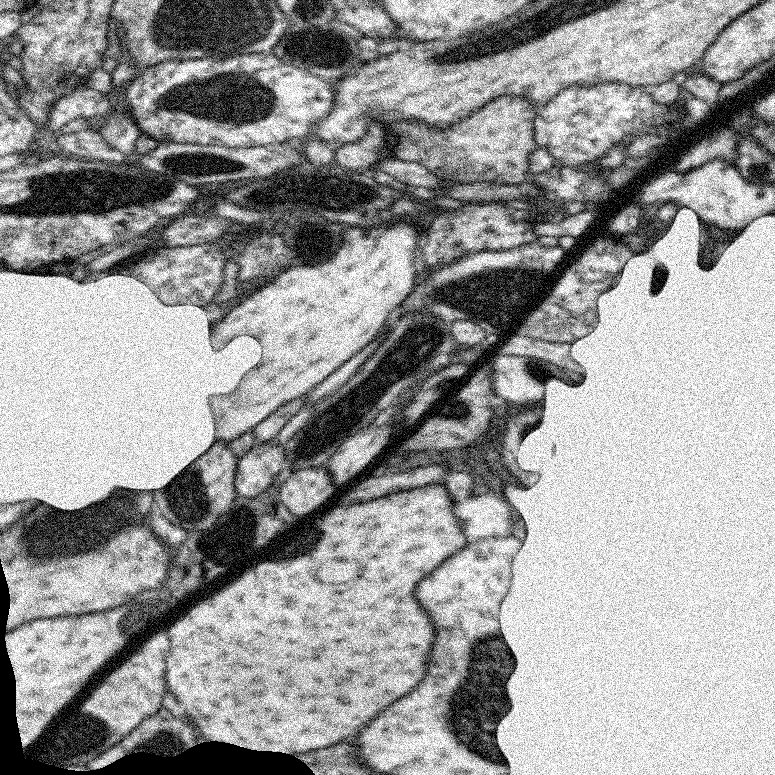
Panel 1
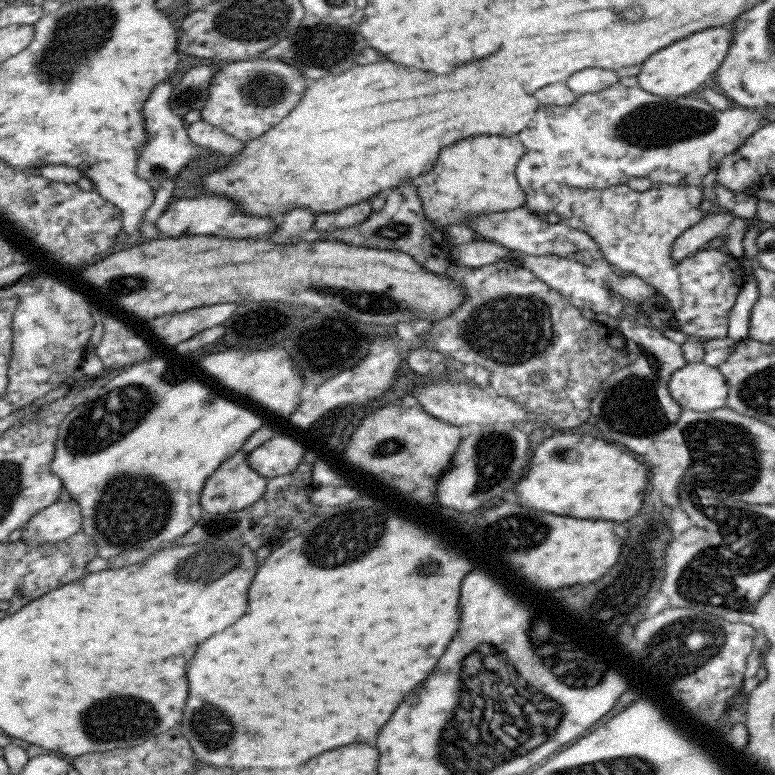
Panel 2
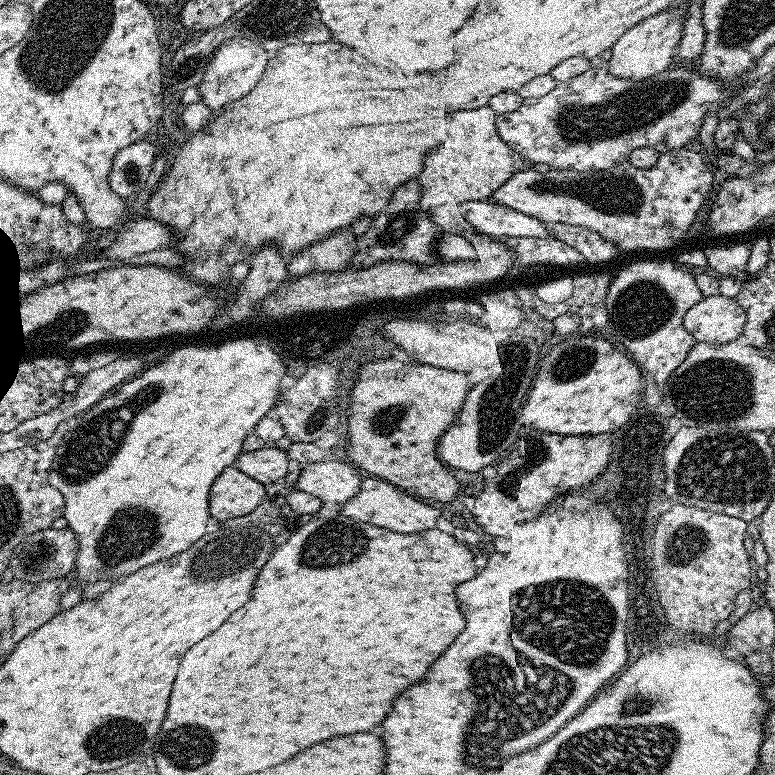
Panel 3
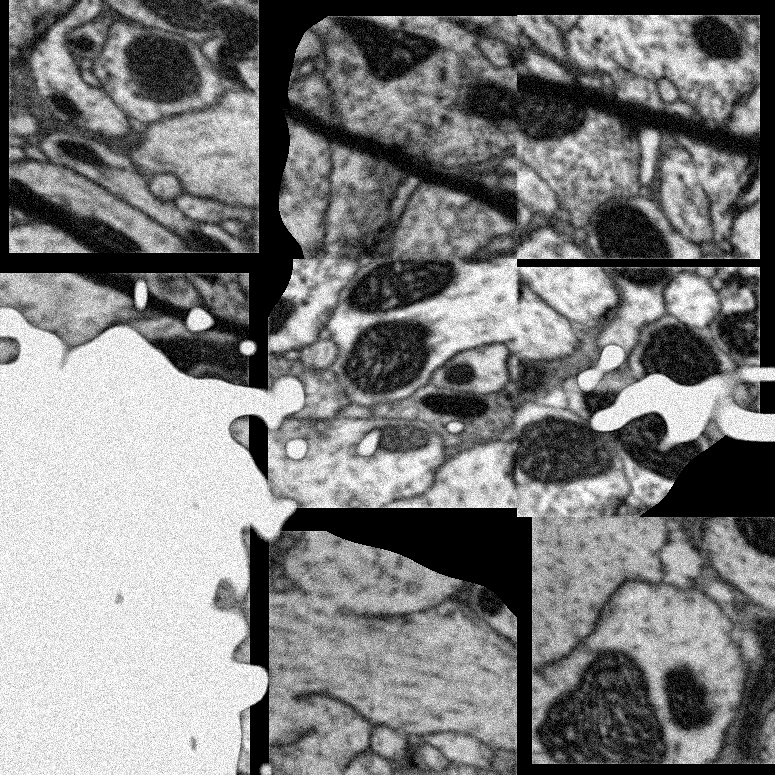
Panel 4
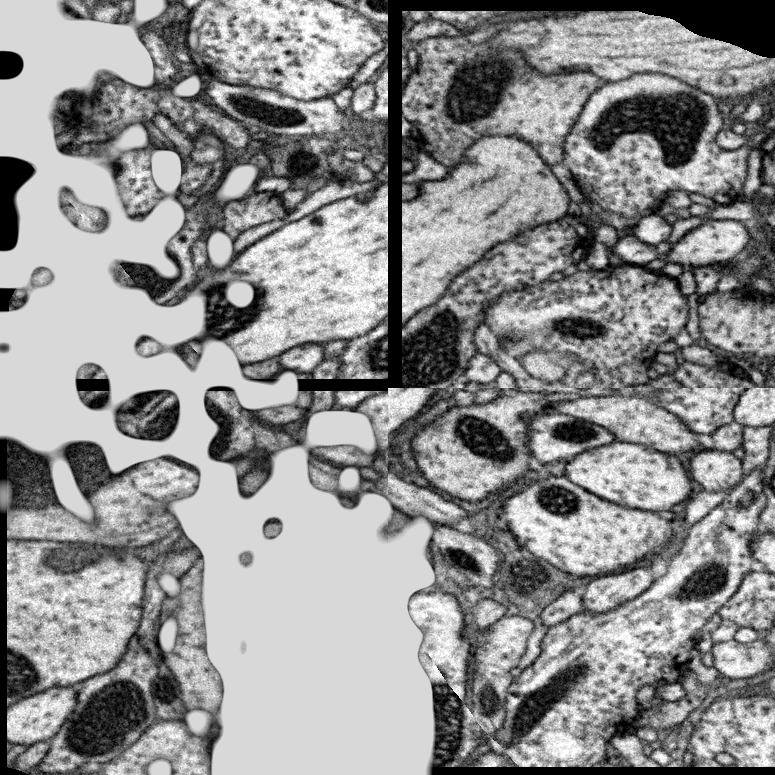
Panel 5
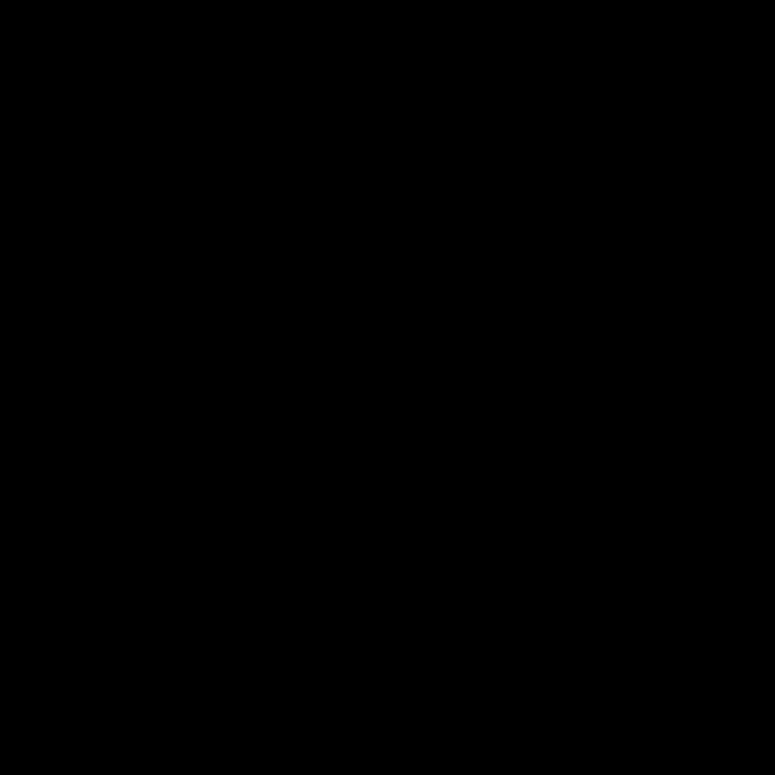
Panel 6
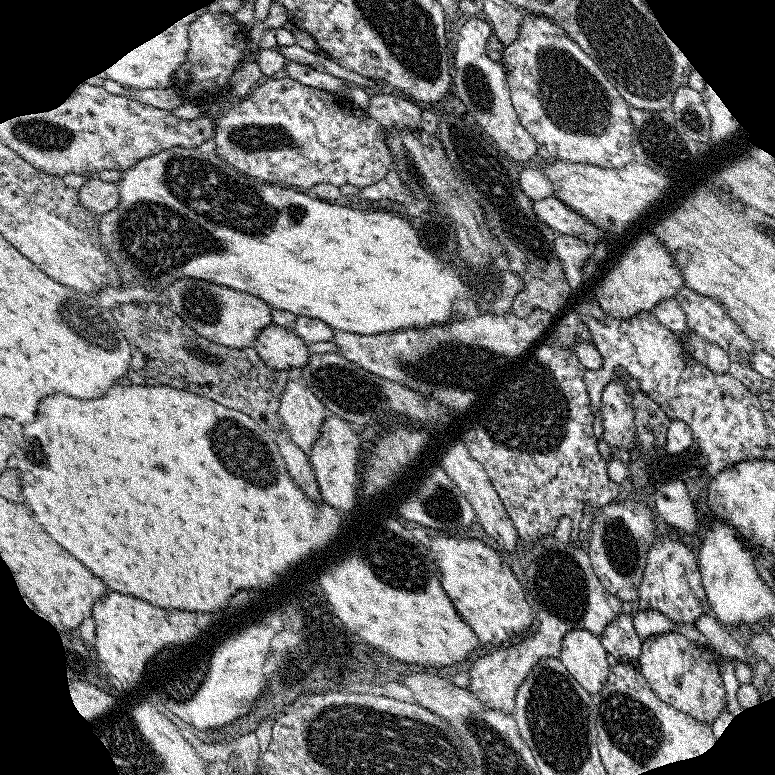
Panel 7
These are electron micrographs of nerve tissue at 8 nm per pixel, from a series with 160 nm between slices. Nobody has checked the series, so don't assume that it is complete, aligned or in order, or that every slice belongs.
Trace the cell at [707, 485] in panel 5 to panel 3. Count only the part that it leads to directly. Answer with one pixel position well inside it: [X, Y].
[711, 320]

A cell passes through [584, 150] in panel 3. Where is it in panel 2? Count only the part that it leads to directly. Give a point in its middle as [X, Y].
[602, 139]

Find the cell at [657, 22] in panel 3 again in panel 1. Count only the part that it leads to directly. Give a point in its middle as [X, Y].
[753, 38]

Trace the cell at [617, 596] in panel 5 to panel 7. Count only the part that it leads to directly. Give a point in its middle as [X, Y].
[565, 588]

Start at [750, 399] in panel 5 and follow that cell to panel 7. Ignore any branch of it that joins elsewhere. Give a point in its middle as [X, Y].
[675, 672]

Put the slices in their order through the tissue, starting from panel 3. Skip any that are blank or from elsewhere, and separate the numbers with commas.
3, 2, 4, 7, 1, 5

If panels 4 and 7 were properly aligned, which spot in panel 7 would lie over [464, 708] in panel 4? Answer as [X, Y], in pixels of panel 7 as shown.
[766, 319]

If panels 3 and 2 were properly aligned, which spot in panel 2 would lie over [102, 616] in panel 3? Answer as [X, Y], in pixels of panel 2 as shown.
[111, 594]

